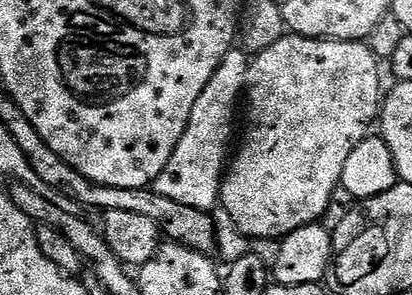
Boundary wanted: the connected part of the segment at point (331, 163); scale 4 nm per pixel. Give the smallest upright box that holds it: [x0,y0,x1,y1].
[220,35,383,239]

